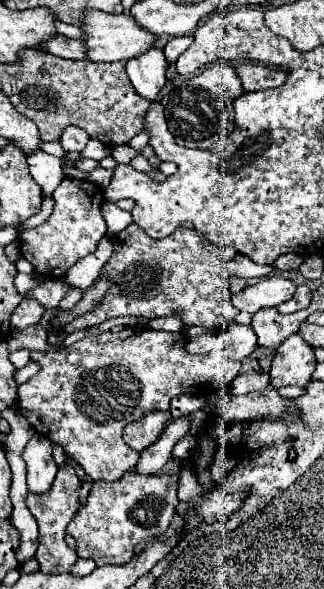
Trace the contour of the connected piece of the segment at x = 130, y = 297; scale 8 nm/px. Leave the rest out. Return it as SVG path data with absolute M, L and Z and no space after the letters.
M130 223L114 237L114 253L98 275L108 277L112 287L98 307L64 325L64 333L90 329L106 319L122 315L154 319L170 313L180 313L184 317L184 325L218 329L222 323L232 321L238 313L230 301L230 275L226 275L226 263L234 255L234 249L206 241L196 229L178 227L166 239L152 239L136 223Z

